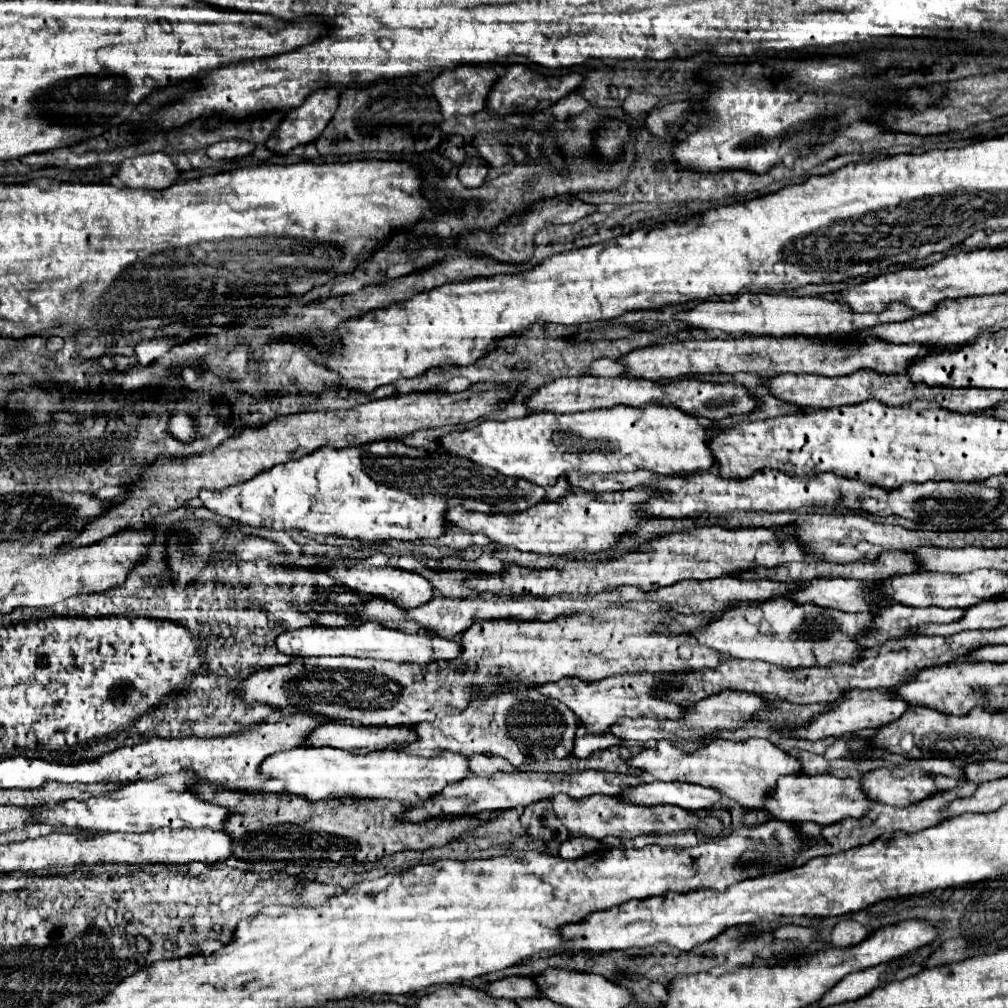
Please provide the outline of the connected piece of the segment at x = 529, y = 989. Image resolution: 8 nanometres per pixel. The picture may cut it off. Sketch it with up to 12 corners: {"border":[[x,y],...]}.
{"border":[[529,977],[491,981],[485,993],[503,999],[539,997]]}

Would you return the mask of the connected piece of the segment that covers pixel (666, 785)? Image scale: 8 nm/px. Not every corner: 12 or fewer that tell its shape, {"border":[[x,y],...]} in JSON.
{"border":[[679,781],[625,787],[623,801],[703,809],[719,791]]}

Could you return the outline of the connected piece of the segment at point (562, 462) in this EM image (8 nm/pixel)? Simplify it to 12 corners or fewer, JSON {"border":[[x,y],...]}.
{"border":[[677,407],[481,421],[439,445],[553,485],[573,469],[711,469]]}

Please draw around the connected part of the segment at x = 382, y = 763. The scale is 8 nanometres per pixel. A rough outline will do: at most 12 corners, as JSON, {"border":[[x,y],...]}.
{"border":[[295,747],[259,771],[307,799],[437,795],[469,773],[451,751]]}

